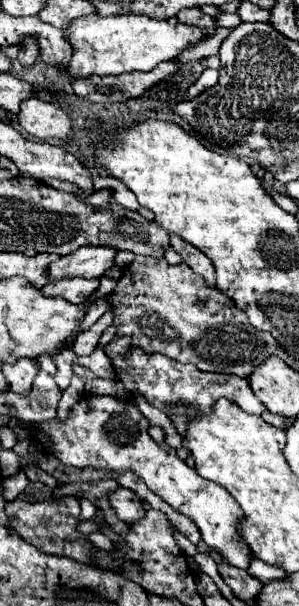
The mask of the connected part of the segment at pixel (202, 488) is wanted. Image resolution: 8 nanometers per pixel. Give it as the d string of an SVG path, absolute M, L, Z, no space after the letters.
M84 397L78 405L74 405L64 421L32 423L32 427L36 437L50 437L52 453L66 467L94 467L104 471L132 469L136 475L140 475L140 479L144 479L148 489L160 495L176 511L190 517L200 529L206 545L218 551L226 563L238 569L248 569L254 553L238 533L244 513L236 499L232 499L222 485L200 477L176 455L176 449L152 441L148 435L148 419L134 405L114 397Z

